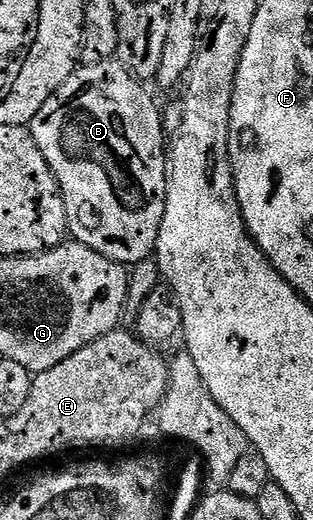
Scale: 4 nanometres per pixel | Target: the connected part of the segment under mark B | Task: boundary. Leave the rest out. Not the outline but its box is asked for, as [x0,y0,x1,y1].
[30,59,168,265]

